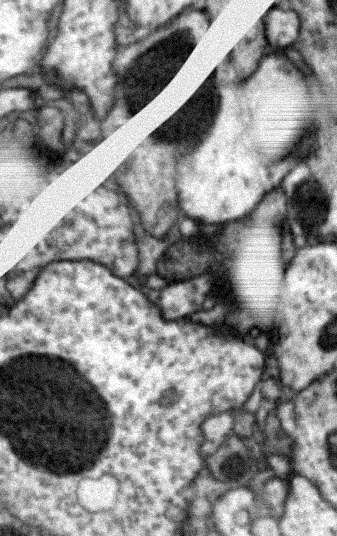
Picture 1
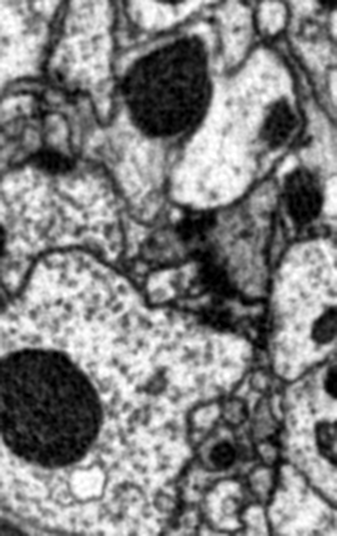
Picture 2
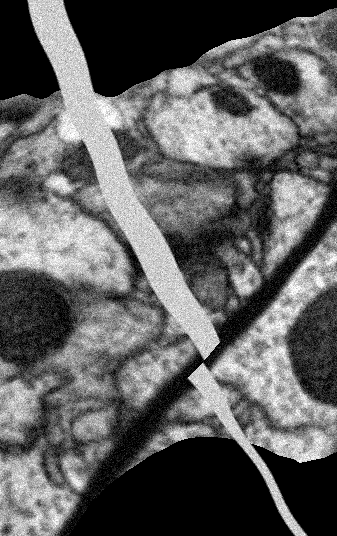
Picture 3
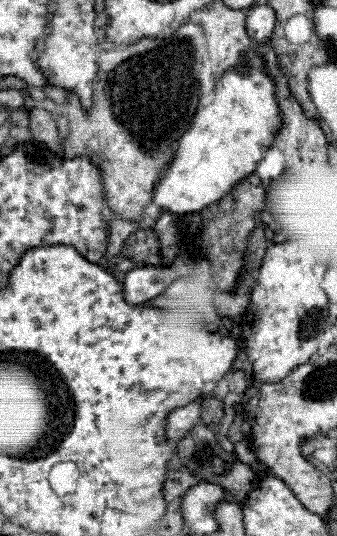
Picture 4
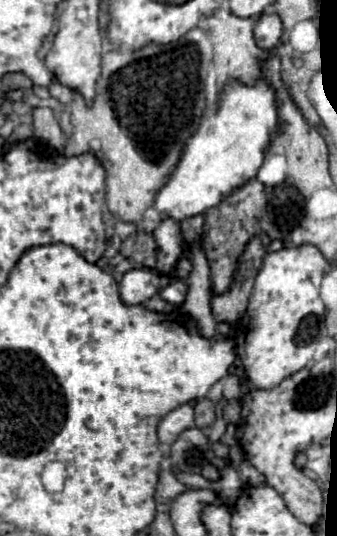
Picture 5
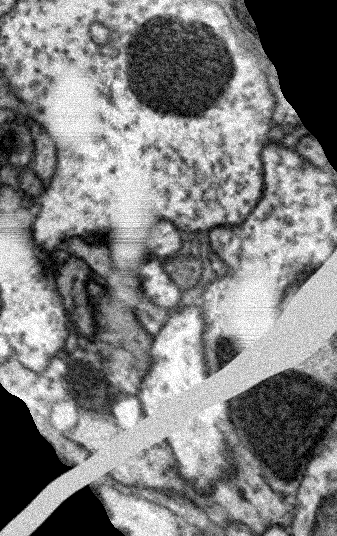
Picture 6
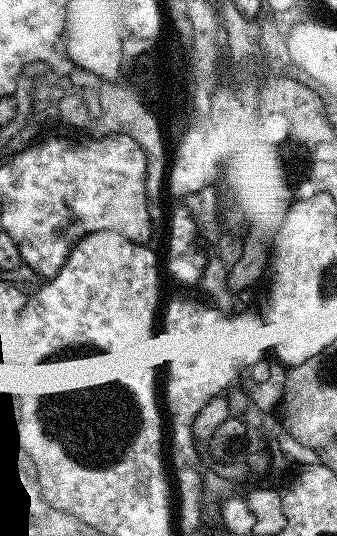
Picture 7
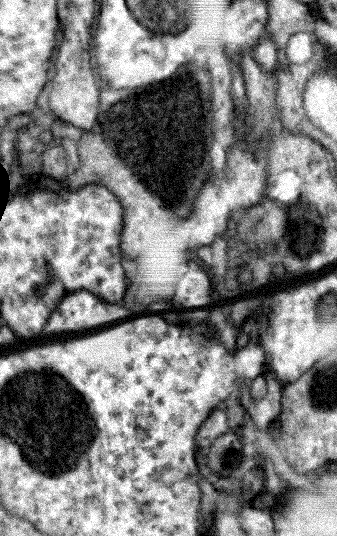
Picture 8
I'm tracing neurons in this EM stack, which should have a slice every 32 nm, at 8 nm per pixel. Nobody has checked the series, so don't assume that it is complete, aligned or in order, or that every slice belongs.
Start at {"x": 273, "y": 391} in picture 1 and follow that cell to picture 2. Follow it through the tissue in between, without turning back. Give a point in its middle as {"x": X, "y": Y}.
{"x": 261, "y": 380}

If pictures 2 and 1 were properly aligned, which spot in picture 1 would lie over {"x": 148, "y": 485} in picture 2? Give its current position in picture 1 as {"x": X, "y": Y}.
{"x": 158, "y": 496}

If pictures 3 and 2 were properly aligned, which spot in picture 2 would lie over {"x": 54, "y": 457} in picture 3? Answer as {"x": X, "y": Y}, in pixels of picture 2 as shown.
{"x": 32, "y": 90}

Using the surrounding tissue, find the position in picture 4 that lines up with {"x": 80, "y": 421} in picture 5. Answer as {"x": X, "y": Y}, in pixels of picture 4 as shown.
{"x": 87, "y": 421}

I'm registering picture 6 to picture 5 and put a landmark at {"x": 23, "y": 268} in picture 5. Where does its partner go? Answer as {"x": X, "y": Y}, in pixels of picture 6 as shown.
{"x": 257, "y": 176}

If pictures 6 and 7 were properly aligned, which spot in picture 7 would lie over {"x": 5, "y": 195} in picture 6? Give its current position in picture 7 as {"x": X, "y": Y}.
{"x": 267, "y": 400}

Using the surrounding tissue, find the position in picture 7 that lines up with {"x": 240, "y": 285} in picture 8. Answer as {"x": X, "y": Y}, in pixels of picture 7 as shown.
{"x": 230, "y": 226}

